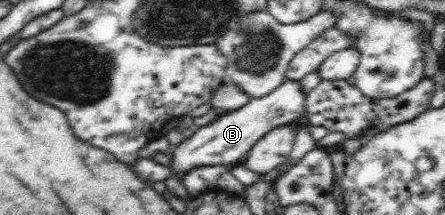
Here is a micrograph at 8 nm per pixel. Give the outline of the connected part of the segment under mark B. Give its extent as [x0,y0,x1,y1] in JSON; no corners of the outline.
[172,79,306,177]

